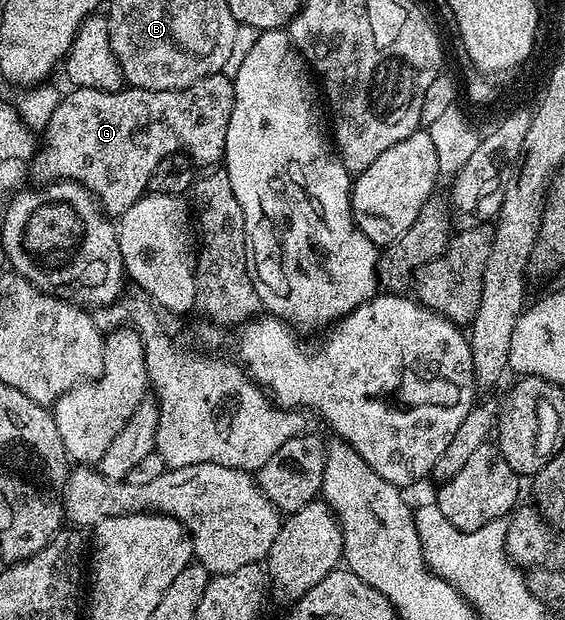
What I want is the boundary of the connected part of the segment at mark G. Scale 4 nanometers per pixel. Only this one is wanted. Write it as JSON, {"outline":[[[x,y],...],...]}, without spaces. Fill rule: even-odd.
{"outline":[[[223,73],[202,77],[202,81],[194,81],[194,85],[177,91],[125,86],[119,91],[78,87],[69,92],[61,98],[42,130],[42,142],[30,160],[32,175],[40,185],[67,181],[85,187],[109,217],[126,213],[134,201],[142,198],[148,191],[150,173],[154,173],[154,165],[162,157],[183,151],[197,165],[216,165],[224,158],[226,125],[230,125],[230,113],[234,109],[234,82]]]}

